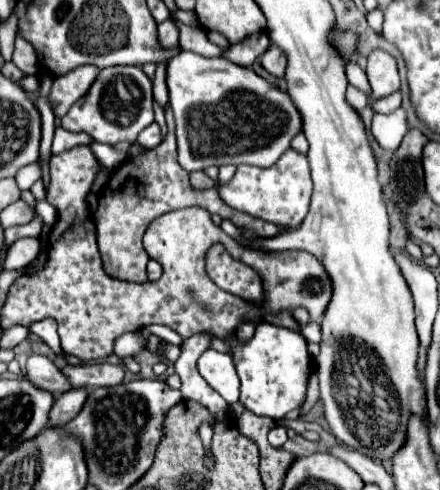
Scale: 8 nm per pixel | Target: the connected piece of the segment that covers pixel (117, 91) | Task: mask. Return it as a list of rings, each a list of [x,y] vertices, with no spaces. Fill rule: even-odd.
[[[140,66],[104,68],[90,86],[90,90],[62,116],[62,128],[70,132],[86,132],[102,144],[134,144],[138,134],[152,122],[152,82]]]

